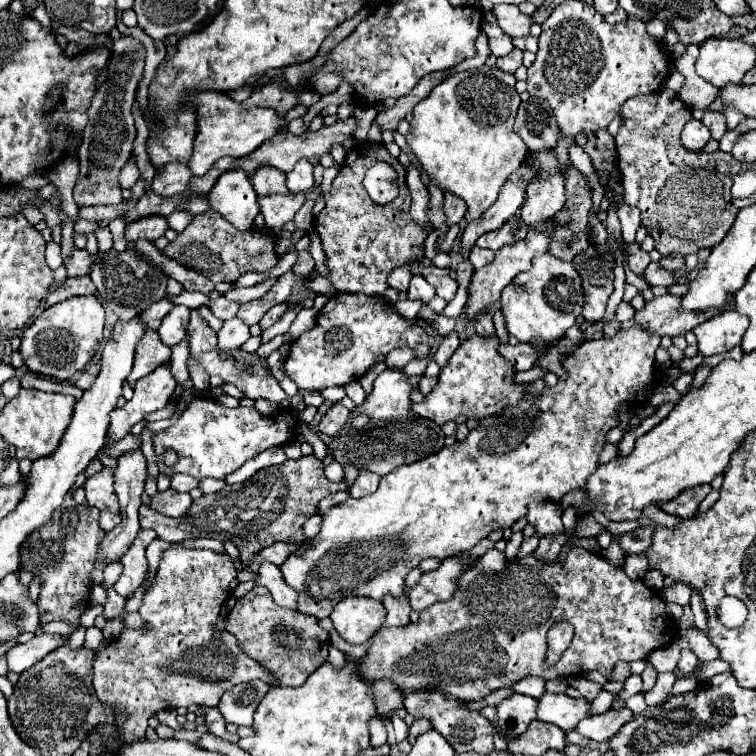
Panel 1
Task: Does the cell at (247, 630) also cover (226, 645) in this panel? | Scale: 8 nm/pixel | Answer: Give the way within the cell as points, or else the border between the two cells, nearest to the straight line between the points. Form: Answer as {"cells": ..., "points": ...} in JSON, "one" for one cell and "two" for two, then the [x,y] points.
{"cells":"two","points":[[224,630],[236,636],[242,651],[245,651],[246,655],[250,656],[250,659],[255,659],[262,667],[265,667]]}

